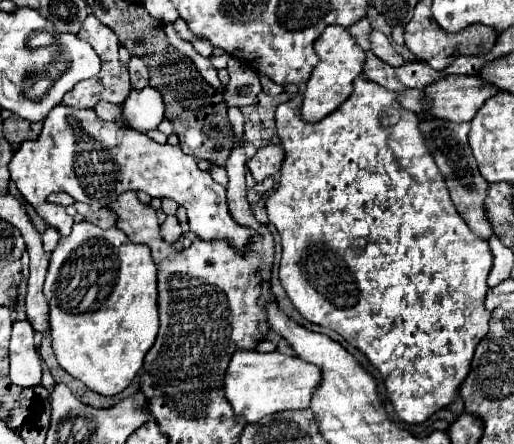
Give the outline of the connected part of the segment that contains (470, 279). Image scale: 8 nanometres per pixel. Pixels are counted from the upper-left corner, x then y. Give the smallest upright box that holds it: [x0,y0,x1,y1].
[267,75,493,425]

